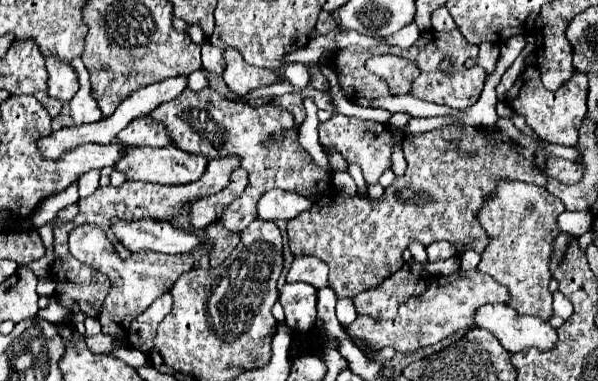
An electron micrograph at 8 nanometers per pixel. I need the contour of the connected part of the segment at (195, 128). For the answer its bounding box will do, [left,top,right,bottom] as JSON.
[151,87,333,233]

